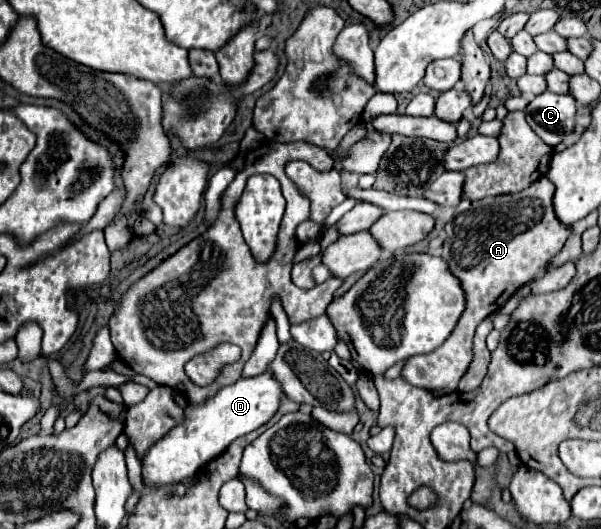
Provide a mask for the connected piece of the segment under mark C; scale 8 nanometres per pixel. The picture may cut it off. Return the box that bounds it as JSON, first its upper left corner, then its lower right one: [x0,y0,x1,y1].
[524,91,576,147]

